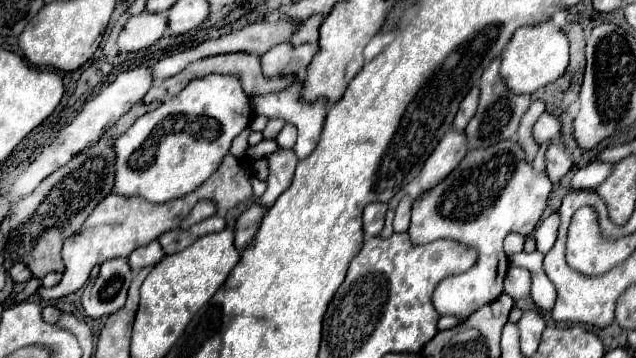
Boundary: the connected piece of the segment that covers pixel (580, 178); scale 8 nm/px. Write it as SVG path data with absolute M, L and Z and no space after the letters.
M589 162L575 172L571 180L571 190L593 190L609 176L609 172L611 172L611 164Z

